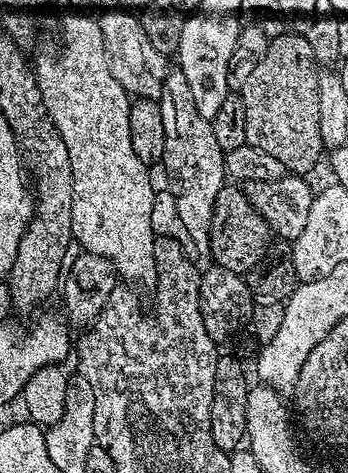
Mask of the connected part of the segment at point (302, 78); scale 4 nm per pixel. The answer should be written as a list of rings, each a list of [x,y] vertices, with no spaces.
[[[279,34],[282,34],[279,38],[265,43],[258,55],[258,63],[252,72],[248,72],[248,80],[240,84],[246,117],[246,141],[264,148],[284,164],[286,171],[306,176],[324,158],[317,103],[320,59],[303,34]]]

